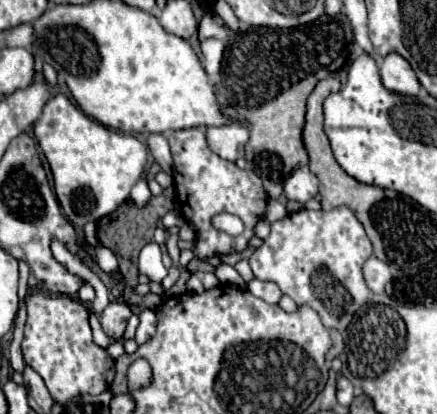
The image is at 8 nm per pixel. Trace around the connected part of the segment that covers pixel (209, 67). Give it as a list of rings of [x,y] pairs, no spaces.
[[[208,38],[202,42],[202,54],[204,54],[204,70],[208,76],[216,74],[222,64],[224,54],[224,42],[218,38]]]

